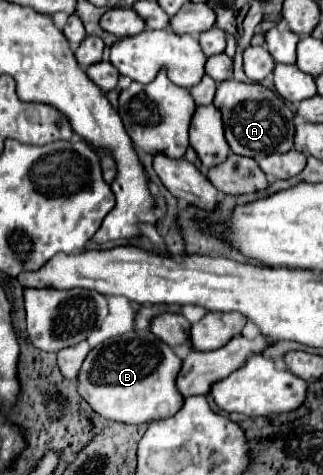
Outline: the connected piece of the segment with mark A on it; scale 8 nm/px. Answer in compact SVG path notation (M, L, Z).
M224 80L218 84L214 104L222 112L226 138L234 154L260 160L266 154L282 154L294 148L294 112L278 94L264 88L262 84Z

